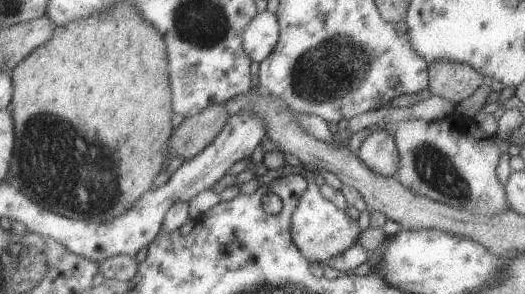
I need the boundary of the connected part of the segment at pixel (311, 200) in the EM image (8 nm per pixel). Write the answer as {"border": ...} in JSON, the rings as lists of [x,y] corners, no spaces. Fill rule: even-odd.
{"border":[[[304,163],[297,167],[285,164],[277,170],[267,171],[264,176],[257,177],[262,185],[271,184],[273,181],[285,178],[291,173],[300,173],[309,181],[309,190],[303,195],[298,211],[294,216],[294,225],[292,228],[293,238],[301,252],[313,262],[326,263],[343,253],[349,251],[349,248],[357,245],[361,237],[361,223],[353,220],[344,210],[341,210],[333,201],[330,201],[322,193],[322,187],[317,183],[319,172],[315,169],[309,169]]]}

